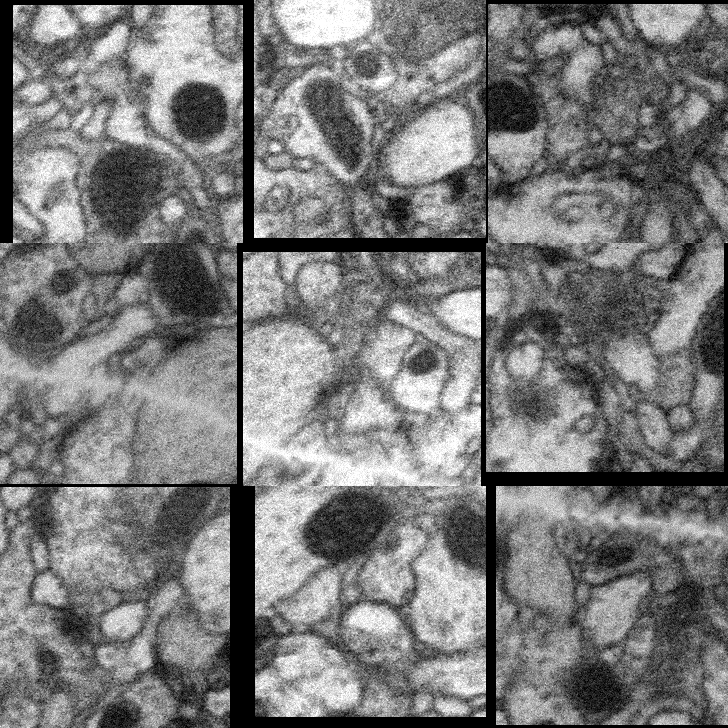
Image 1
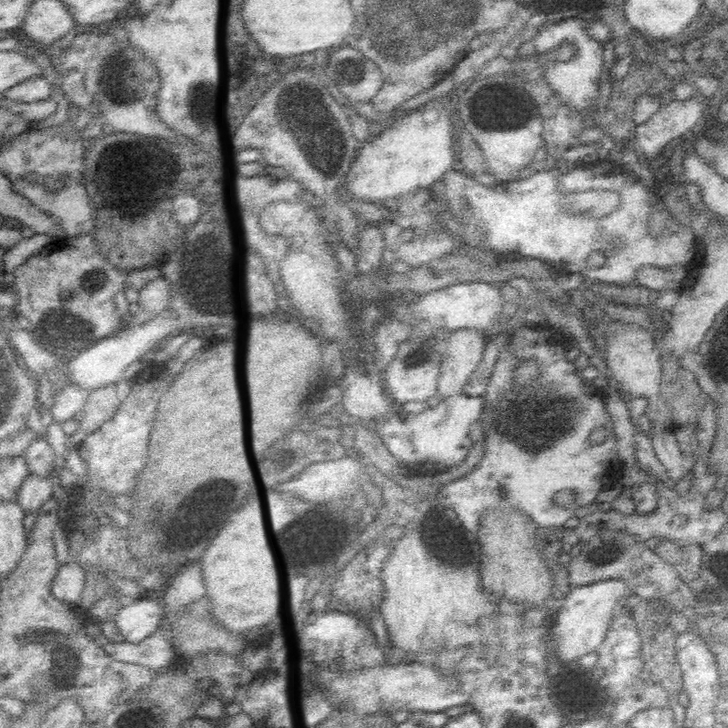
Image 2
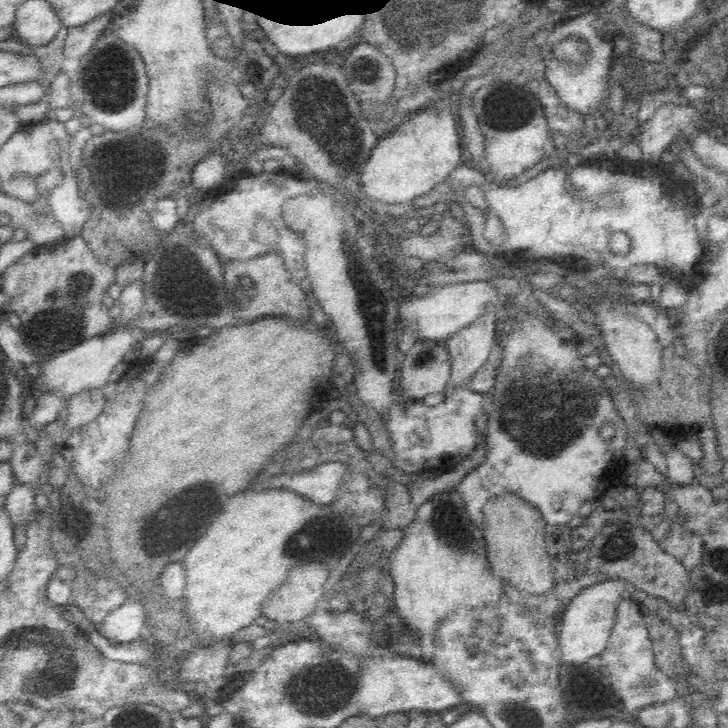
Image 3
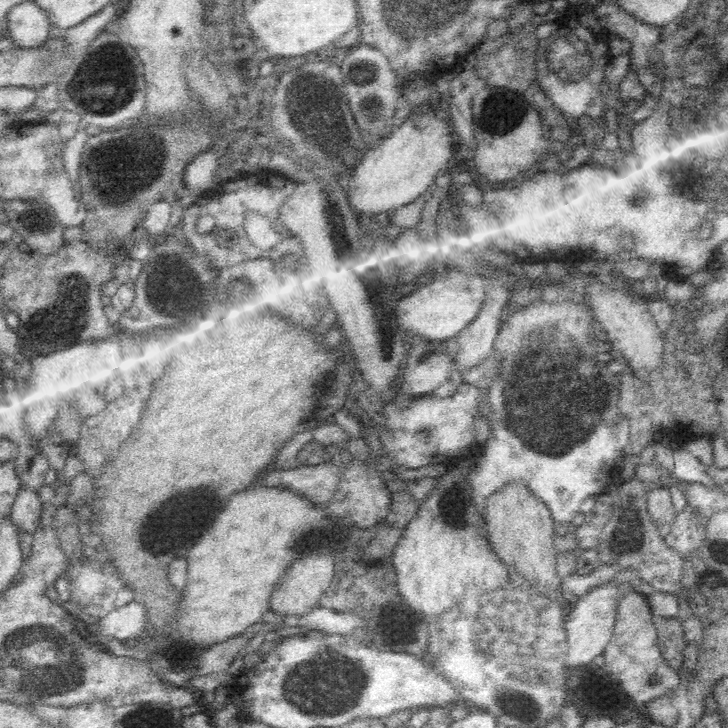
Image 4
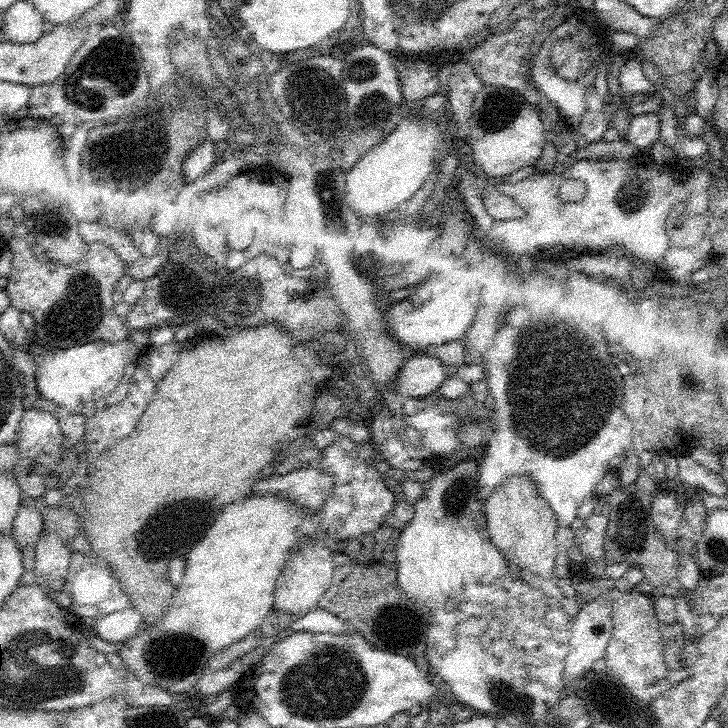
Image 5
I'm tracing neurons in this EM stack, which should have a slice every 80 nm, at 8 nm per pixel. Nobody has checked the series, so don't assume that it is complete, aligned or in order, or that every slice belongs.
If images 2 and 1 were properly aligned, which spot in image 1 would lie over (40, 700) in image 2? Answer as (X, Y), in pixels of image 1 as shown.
(27, 703)

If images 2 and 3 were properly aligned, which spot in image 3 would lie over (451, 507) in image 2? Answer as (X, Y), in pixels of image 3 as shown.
(460, 506)

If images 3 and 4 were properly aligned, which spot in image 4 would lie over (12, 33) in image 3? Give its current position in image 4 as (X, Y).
(7, 35)

